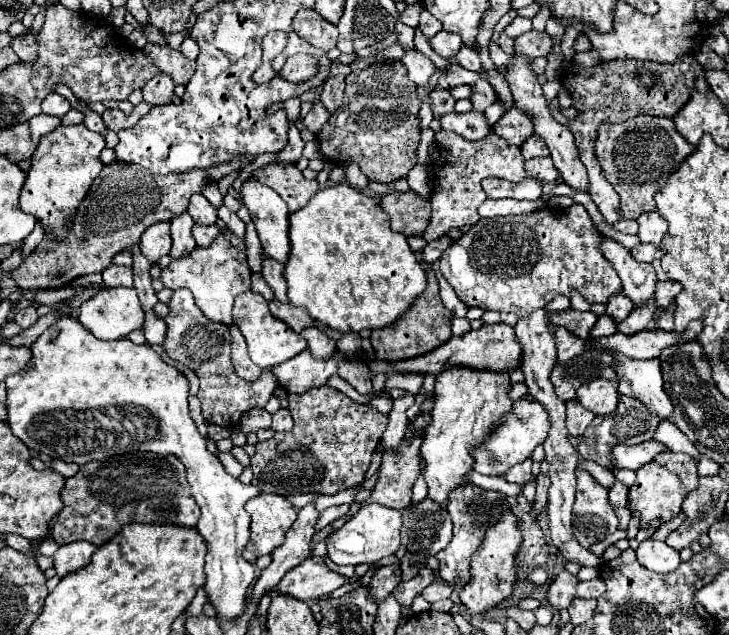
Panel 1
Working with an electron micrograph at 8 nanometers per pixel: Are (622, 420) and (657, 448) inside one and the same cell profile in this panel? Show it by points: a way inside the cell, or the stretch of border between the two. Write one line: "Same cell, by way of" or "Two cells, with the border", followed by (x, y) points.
Two cells, with the border (611, 467), (613, 462), (613, 450), (614, 447), (616, 447), (616, 445), (640, 444), (644, 441), (653, 439)

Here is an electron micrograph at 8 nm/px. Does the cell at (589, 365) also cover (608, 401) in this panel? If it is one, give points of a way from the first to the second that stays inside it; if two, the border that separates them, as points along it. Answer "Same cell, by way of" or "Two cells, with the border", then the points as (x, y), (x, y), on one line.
Two cells, with the border (575, 398), (575, 396), (577, 396), (577, 390), (582, 385), (584, 385), (584, 383), (593, 381), (595, 378), (603, 377), (609, 380), (618, 379)

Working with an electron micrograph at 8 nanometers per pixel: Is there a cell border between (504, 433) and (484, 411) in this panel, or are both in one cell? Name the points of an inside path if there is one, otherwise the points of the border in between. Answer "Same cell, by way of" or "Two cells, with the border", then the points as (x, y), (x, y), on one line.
Two cells, with the border (473, 470), (474, 458), (470, 455), (470, 449), (485, 441), (491, 430), (495, 426), (500, 425), (504, 415), (510, 412), (513, 402)

